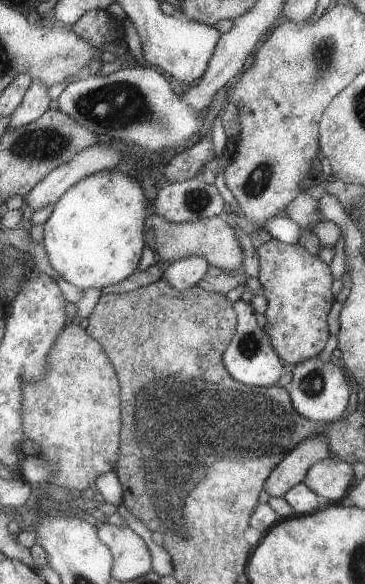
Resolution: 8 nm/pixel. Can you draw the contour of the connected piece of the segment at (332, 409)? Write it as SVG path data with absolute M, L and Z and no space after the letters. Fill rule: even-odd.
M317 357L289 367L292 379L283 388L289 392L289 398L294 406L294 411L303 418L315 421L318 424L328 424L336 421L344 409L348 399L348 385L338 367L330 362L322 362Z

